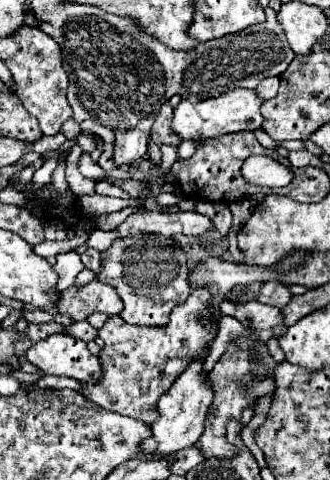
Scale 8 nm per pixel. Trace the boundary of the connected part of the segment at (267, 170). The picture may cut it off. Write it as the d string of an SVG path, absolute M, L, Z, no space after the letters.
M252 155L244 161L242 165L242 175L248 183L252 185L260 185L260 187L286 187L294 173L290 167L278 163L272 157L264 157L264 155Z

